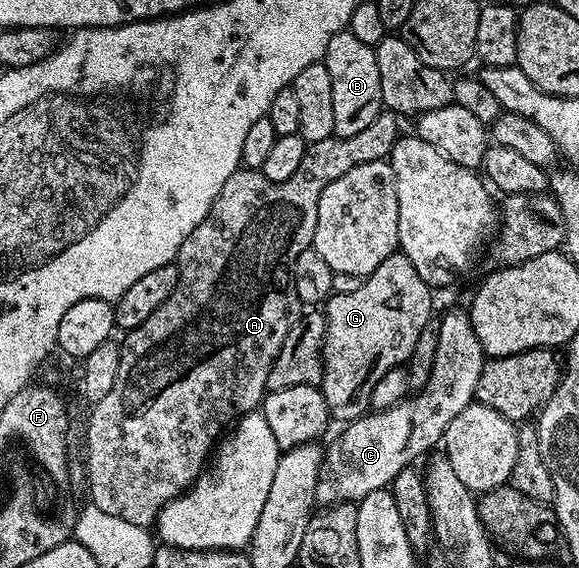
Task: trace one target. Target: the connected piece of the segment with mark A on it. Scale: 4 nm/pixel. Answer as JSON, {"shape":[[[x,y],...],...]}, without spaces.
{"shape":[[[384,111],[377,115],[373,123],[369,123],[369,127],[365,127],[365,131],[360,131],[357,135],[348,137],[332,135],[320,141],[310,142],[305,159],[301,159],[301,167],[297,167],[297,171],[293,171],[293,175],[289,175],[289,179],[284,181],[270,181],[265,179],[260,170],[246,167],[241,167],[233,175],[229,175],[225,187],[221,187],[205,219],[201,219],[201,223],[179,249],[177,291],[173,291],[173,295],[169,295],[169,299],[165,299],[165,303],[161,303],[161,307],[157,307],[157,311],[153,311],[153,315],[149,315],[145,323],[141,323],[141,327],[126,330],[124,337],[127,338],[122,338],[119,346],[121,367],[117,367],[117,379],[109,390],[109,395],[105,395],[101,403],[90,406],[91,418],[87,421],[87,485],[91,488],[90,504],[96,505],[108,515],[125,519],[128,523],[144,527],[154,526],[159,512],[174,497],[180,497],[195,484],[199,474],[208,464],[224,430],[243,414],[256,412],[262,406],[263,398],[268,392],[269,371],[285,343],[285,335],[289,335],[289,331],[294,327],[296,316],[301,309],[299,297],[295,294],[291,283],[291,265],[301,251],[312,248],[311,240],[317,227],[317,203],[321,199],[321,191],[325,191],[325,187],[329,187],[333,179],[341,179],[341,175],[345,175],[345,171],[349,171],[354,165],[390,158],[395,142],[401,136],[399,121],[400,118],[396,114]]]}

